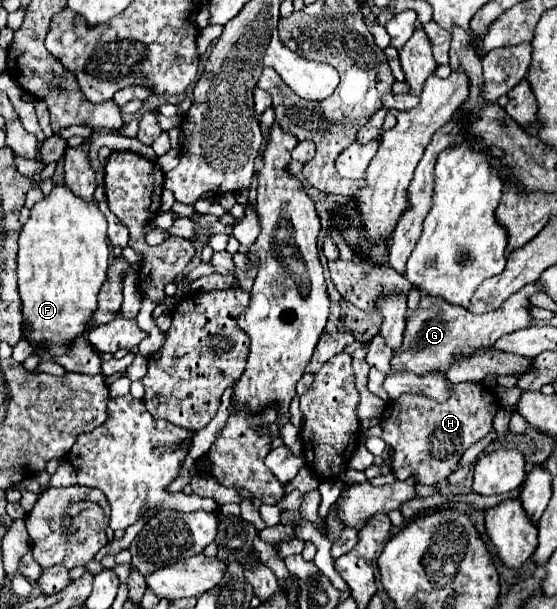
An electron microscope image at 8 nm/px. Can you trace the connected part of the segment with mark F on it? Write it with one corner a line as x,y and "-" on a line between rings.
64,183
54,185
50,195
32,207
30,219
22,227
18,249
18,289
22,299
24,337
44,347
50,355
64,355
70,343
86,331
86,321
96,309
96,295
106,281
110,247
106,237
106,217
96,203
76,197

